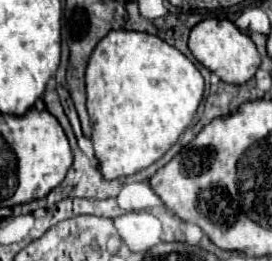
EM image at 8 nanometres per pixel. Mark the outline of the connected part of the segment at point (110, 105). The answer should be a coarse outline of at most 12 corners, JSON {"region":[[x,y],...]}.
{"region":[[113,30],[87,64],[107,180],[157,162],[203,76],[177,48]]}

